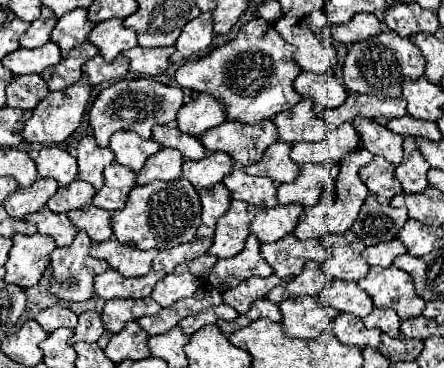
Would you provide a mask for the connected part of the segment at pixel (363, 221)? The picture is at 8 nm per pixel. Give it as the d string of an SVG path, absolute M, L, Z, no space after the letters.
M369 195L351 231L359 235L365 241L365 245L377 245L383 241L393 241L407 219L409 217L405 209L393 209L389 205L381 205L377 203L375 195Z

